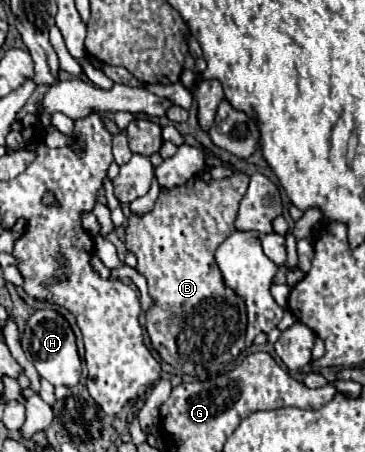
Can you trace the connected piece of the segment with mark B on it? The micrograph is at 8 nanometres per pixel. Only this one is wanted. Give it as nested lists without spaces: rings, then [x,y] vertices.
[[[237,172],[225,180],[205,182],[201,176],[193,176],[189,182],[177,188],[161,188],[153,210],[145,214],[131,214],[127,218],[125,246],[137,256],[137,270],[147,278],[149,296],[155,300],[147,310],[147,334],[159,356],[175,370],[197,376],[199,380],[215,378],[225,372],[237,356],[245,350],[245,302],[235,290],[229,290],[221,282],[221,272],[215,264],[217,246],[235,232],[235,218],[239,202],[247,190],[249,176]]]

